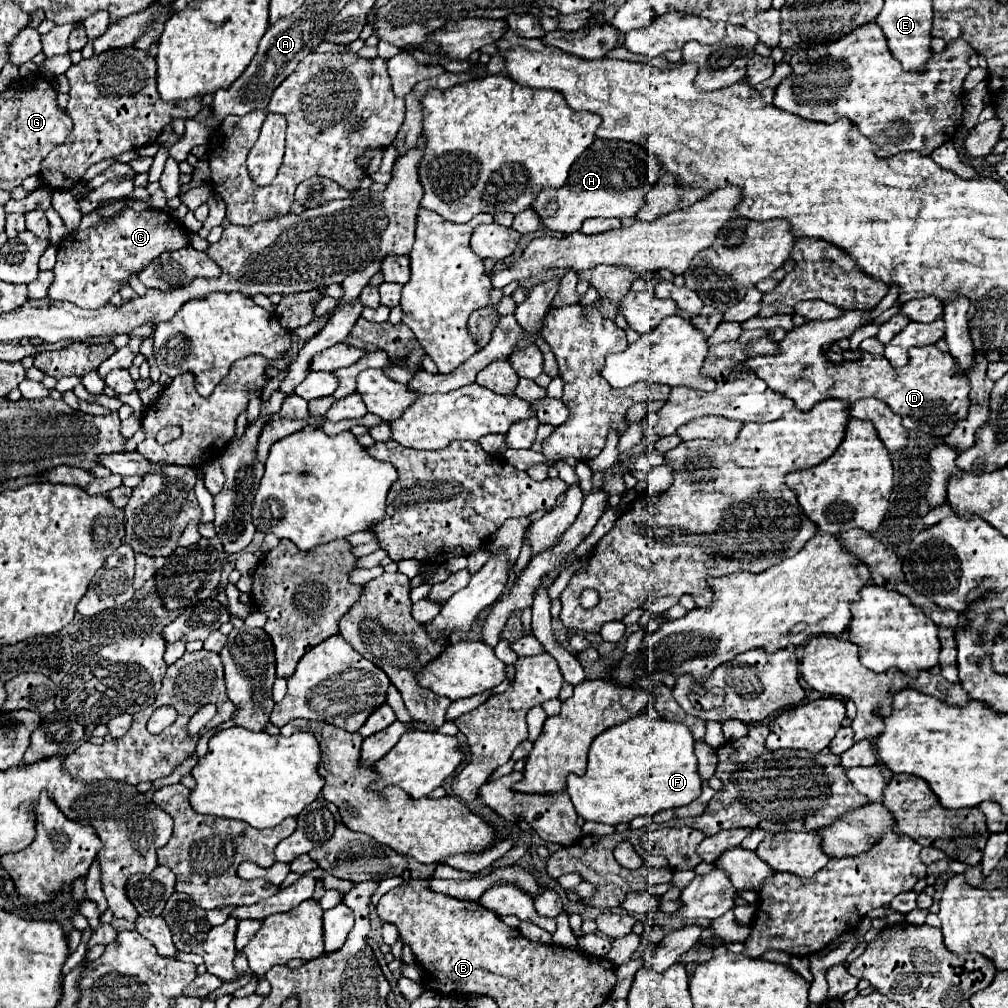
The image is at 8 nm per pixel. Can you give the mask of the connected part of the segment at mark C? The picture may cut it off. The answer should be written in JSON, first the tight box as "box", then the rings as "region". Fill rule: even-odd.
{"box":[48,208,190,308],"region":[[[126,208],[118,216],[66,234],[58,248],[58,262],[54,266],[54,282],[48,296],[62,302],[72,302],[80,308],[100,308],[130,280],[130,274],[140,274],[154,258],[166,250],[180,250],[190,246],[190,234],[182,222],[160,210],[134,212]]]}

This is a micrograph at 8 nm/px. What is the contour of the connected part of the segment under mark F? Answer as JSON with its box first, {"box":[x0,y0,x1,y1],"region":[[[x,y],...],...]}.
{"box":[568,716,702,824],"region":[[[634,716],[614,728],[602,732],[590,746],[588,768],[584,776],[568,776],[570,800],[584,820],[594,820],[602,824],[632,822],[636,816],[654,816],[668,808],[678,808],[694,802],[702,792],[702,778],[698,774],[694,738],[686,724],[670,722],[664,718],[650,720],[646,716]]]}

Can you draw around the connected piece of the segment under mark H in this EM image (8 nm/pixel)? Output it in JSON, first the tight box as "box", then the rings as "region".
{"box":[532,140,662,236],"region":[[[594,140],[592,146],[588,146],[586,152],[572,164],[568,182],[558,190],[544,188],[532,204],[532,210],[538,214],[538,218],[548,230],[568,236],[578,232],[582,222],[588,218],[636,216],[642,204],[642,196],[650,192],[650,188],[658,182],[660,176],[662,170],[658,168],[658,162],[654,162],[654,156],[642,152],[642,148],[638,148],[636,144]]]}

